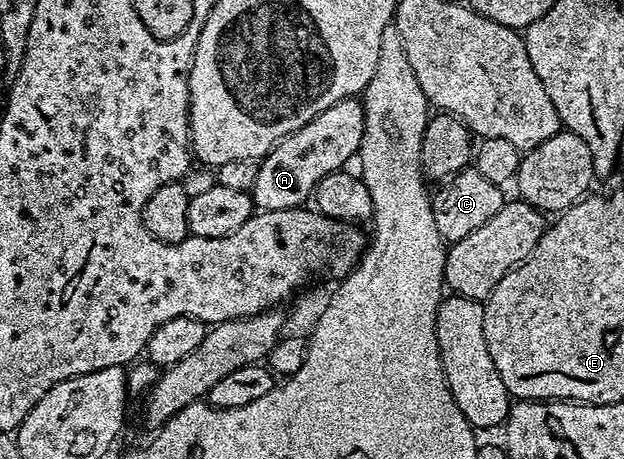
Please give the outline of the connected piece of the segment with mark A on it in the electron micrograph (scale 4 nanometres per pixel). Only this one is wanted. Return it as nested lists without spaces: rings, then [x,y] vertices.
[[[359,97],[344,98],[338,104],[326,108],[314,120],[310,120],[293,134],[287,134],[272,147],[269,154],[264,155],[258,162],[258,180],[254,180],[252,205],[257,211],[265,210],[295,210],[303,207],[313,197],[313,190],[324,176],[329,176],[336,170],[344,170],[347,162],[357,157],[362,144],[364,131],[364,104]]]

